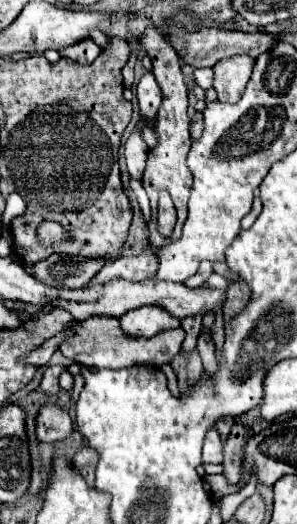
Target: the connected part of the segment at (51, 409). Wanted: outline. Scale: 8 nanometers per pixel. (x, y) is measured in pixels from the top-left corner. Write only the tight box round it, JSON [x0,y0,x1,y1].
[35,404,73,442]

